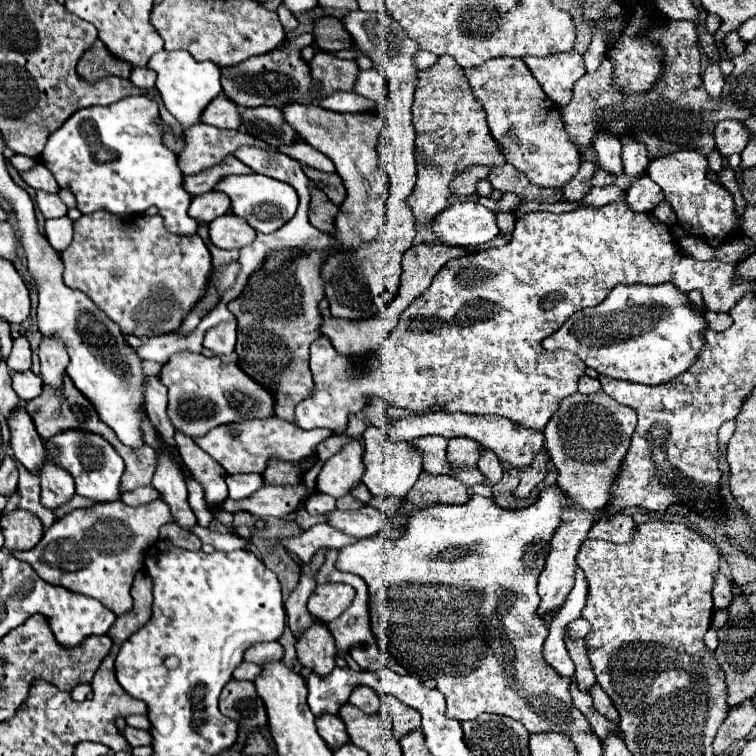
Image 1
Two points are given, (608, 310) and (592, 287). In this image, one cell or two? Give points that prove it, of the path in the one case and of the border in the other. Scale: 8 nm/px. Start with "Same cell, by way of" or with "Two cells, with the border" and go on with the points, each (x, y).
Two cells, with the border (556, 331), (562, 327), (562, 324), (574, 312), (601, 304), (618, 284), (656, 284)

